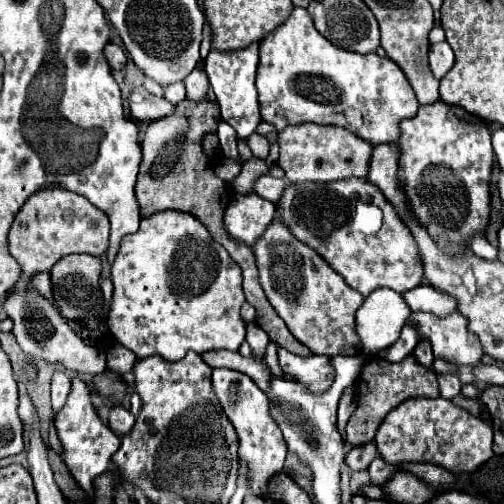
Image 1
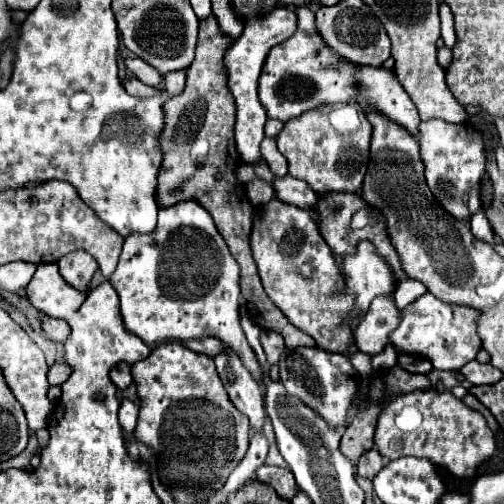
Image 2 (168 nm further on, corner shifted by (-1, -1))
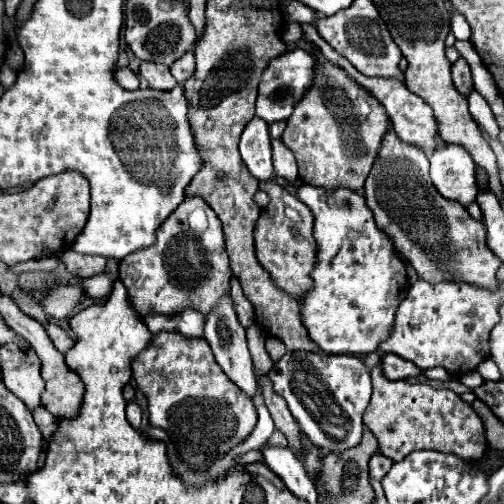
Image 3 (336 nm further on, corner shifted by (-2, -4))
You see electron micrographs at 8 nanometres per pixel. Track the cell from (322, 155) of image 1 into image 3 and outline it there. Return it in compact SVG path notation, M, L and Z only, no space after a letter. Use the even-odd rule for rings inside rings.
M320 57L314 87L294 105L282 133L282 143L294 153L302 183L324 187L328 191L338 187L360 191L386 131L388 115L376 97L366 93L340 67L326 63Z

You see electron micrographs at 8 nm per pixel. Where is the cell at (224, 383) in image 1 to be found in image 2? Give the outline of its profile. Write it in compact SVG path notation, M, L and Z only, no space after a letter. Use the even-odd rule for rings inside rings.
M223 344L223 350L213 358L219 378L223 380L231 402L239 412L243 412L251 420L251 428L259 432L263 428L265 410L263 410L263 392L259 384L245 370L239 354L231 350L231 346Z

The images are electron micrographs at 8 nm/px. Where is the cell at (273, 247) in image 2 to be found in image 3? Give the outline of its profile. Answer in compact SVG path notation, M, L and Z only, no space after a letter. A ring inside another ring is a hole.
M260 181L260 189L270 195L270 203L262 209L254 229L256 257L260 265L270 273L274 285L294 299L302 299L312 287L312 269L316 265L316 239L314 239L314 215L298 201L296 195L276 185L274 181Z

